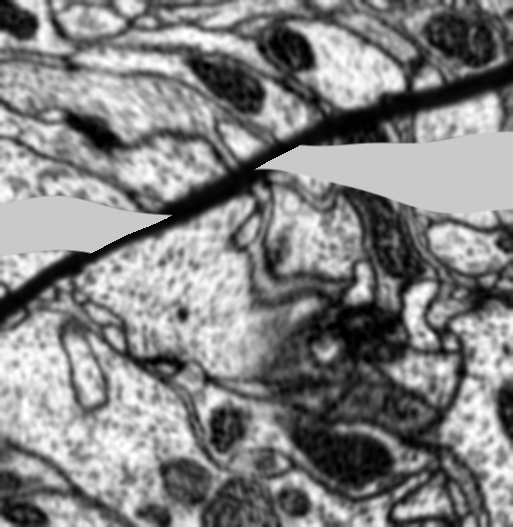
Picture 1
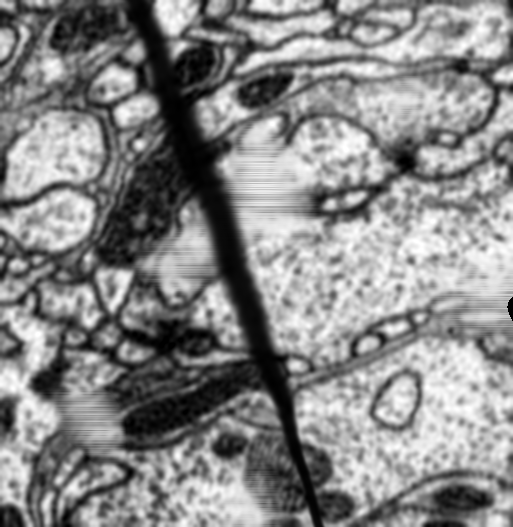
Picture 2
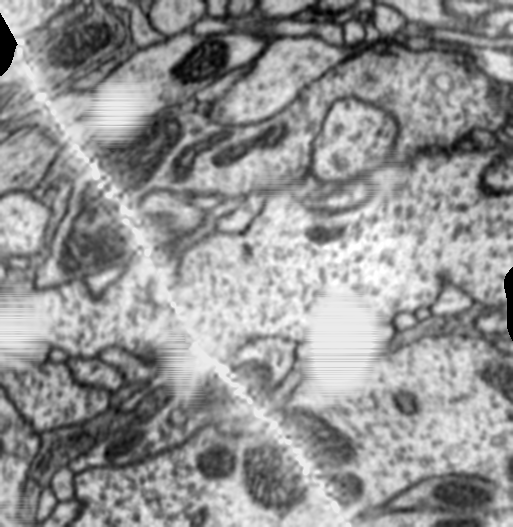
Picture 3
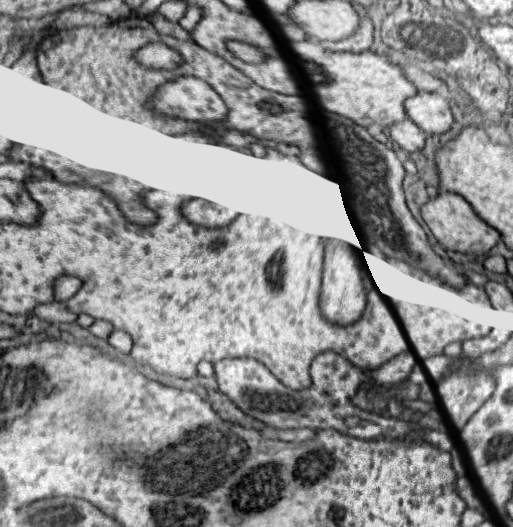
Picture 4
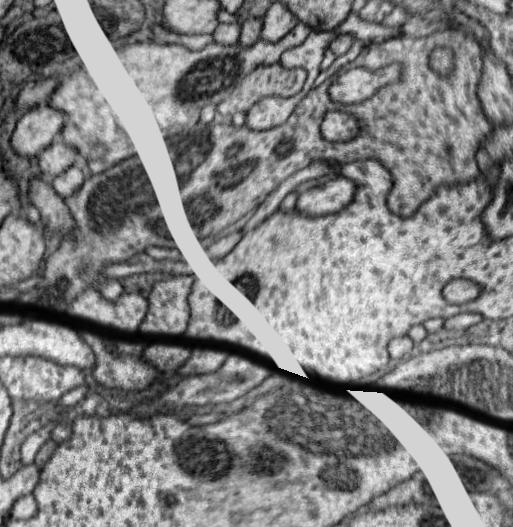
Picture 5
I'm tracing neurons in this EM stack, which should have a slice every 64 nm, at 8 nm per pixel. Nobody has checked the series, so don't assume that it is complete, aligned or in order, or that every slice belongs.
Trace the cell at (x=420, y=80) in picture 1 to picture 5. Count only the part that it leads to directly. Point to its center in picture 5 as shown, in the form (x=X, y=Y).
(x=39, y=125)

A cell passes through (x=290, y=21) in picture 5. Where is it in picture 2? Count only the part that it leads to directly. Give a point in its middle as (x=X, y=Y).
(x=285, y=3)

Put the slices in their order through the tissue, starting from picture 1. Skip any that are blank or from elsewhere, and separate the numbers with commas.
1, 2, 3, 4, 5

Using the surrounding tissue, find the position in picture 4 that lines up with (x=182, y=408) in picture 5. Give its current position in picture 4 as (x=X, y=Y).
(x=325, y=423)

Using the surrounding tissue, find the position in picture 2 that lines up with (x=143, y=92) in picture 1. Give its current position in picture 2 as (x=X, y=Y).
(x=348, y=96)

